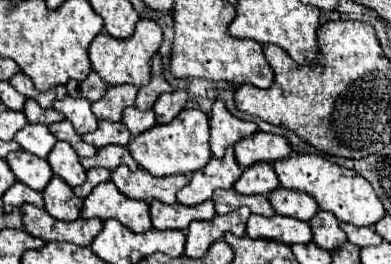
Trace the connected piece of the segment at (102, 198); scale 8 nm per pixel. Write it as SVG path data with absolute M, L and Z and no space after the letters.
M111 181L101 183L95 187L95 191L91 191L91 195L83 203L81 217L83 219L97 217L101 221L117 219L133 233L145 233L147 229L153 227L147 203L125 197L123 193L117 191L117 187Z

